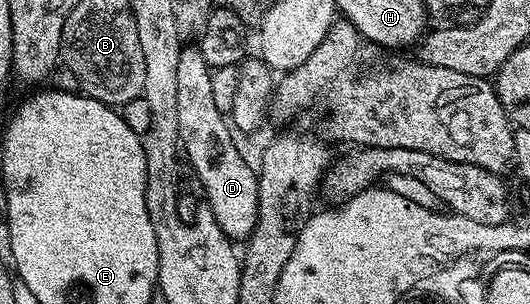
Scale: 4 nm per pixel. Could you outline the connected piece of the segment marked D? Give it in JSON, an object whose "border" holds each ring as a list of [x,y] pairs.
{"border":[[[198,46],[180,48],[177,61],[177,125],[180,144],[184,156],[188,157],[193,171],[203,187],[206,206],[217,218],[217,223],[232,241],[245,241],[256,227],[257,209],[259,208],[259,180],[256,170],[247,165],[233,137],[233,131],[224,115],[214,104],[212,68],[201,56]]]}

